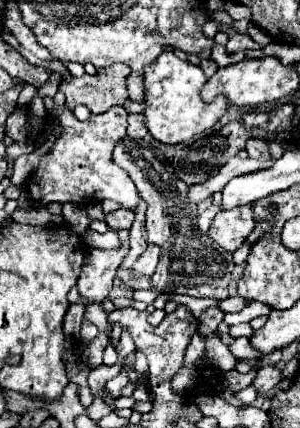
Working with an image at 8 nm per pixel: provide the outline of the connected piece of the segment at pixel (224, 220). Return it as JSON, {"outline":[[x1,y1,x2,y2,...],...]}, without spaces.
{"outline":[[240,206,228,212,216,214,212,220,212,226,208,230,208,236,222,246,228,252,236,252,246,236,254,230,254,218,252,218,252,206]]}

